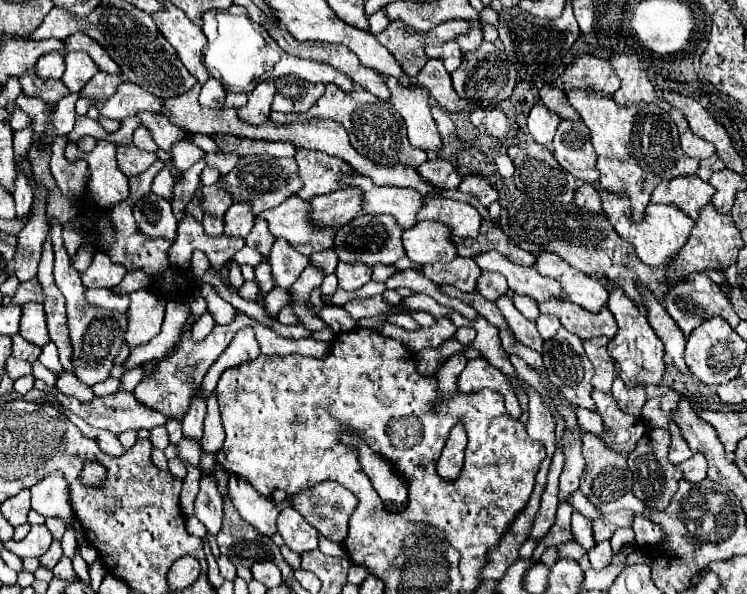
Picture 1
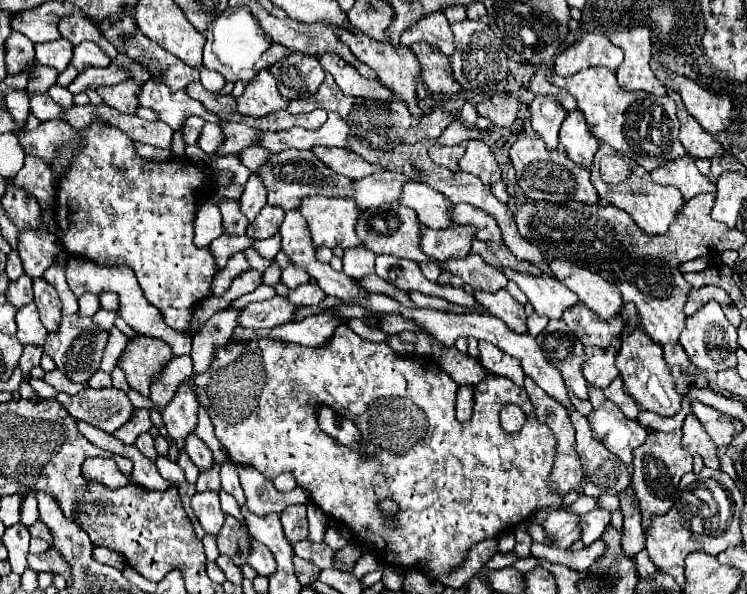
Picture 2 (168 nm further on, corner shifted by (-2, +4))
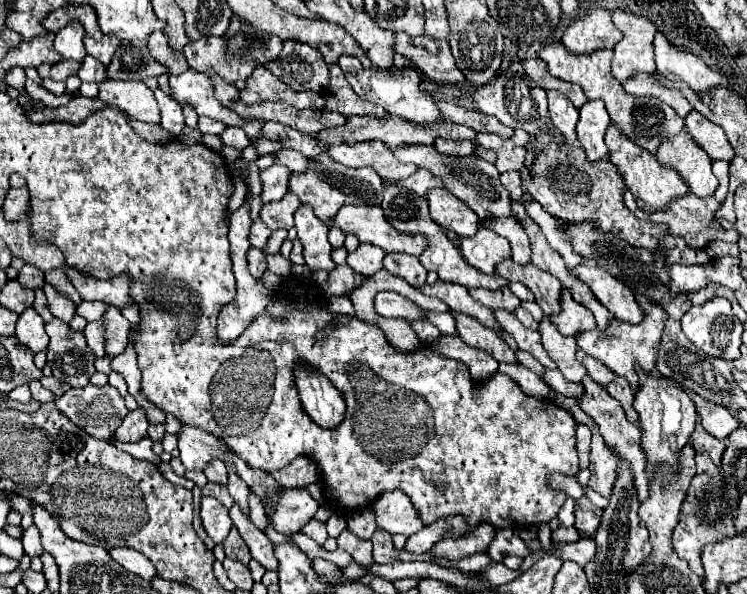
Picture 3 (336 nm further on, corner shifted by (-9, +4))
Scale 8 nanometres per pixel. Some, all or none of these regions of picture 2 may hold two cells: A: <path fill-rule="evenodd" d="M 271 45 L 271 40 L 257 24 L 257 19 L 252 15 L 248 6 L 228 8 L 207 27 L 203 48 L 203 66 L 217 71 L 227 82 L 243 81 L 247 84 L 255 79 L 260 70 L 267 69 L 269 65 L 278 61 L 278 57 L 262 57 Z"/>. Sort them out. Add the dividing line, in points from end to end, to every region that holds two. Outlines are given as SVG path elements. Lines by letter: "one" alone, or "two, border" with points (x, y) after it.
A: one

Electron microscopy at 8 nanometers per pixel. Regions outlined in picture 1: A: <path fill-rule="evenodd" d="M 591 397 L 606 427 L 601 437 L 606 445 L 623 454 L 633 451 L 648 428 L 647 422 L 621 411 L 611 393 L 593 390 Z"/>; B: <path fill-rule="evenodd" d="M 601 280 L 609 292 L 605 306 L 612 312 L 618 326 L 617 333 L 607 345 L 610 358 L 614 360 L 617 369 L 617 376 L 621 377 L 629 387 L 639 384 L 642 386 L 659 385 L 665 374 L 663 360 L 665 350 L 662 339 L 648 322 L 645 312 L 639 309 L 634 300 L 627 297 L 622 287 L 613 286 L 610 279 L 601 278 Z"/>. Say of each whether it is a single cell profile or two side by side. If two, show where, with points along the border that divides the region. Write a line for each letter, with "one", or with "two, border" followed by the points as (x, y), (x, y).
A: one
B: one

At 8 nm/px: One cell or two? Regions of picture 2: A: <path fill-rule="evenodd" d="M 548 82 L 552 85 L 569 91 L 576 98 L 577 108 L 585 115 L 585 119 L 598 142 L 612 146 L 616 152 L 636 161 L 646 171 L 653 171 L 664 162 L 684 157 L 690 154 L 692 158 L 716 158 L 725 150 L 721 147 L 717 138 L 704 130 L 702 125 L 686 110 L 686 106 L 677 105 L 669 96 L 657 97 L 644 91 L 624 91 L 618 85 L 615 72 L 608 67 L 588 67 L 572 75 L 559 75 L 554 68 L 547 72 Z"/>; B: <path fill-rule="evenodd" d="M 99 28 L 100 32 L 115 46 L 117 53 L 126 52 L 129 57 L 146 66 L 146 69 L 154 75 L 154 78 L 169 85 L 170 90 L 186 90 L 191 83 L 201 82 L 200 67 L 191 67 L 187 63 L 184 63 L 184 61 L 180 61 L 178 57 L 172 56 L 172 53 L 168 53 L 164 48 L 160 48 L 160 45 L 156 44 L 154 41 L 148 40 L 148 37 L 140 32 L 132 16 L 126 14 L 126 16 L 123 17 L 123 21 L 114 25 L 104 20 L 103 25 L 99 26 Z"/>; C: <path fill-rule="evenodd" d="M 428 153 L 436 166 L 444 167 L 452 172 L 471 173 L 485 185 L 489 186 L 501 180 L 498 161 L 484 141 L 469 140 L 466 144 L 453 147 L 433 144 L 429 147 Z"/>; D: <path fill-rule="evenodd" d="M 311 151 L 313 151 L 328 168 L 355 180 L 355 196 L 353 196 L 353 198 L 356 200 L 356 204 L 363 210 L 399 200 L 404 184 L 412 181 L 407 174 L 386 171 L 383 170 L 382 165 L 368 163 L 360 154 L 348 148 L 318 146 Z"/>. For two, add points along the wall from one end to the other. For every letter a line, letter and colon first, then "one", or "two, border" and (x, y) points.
A: two, border (678, 105), (676, 107), (677, 121), (679, 123), (678, 137), (687, 153)
B: one
C: two, border (465, 144), (465, 150), (458, 160), (458, 167), (461, 170)
D: two, border (382, 170), (368, 175), (355, 180)

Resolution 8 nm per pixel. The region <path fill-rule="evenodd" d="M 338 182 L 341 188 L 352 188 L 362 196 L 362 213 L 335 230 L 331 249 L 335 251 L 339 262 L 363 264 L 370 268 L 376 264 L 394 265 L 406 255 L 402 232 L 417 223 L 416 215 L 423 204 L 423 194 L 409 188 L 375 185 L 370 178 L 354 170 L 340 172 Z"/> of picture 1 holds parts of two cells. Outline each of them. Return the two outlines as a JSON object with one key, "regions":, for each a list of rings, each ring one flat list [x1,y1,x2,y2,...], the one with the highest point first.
{"regions":[[[357,171,340,172,341,188,352,188,362,196,361,212,370,215,391,215,402,230,410,229,417,223,416,215,423,204,423,194,414,189,378,186]],[[358,214,352,221,335,230,333,246,339,262,363,264,374,268,376,264,394,265,406,255,401,239,403,230,391,215]]]}

